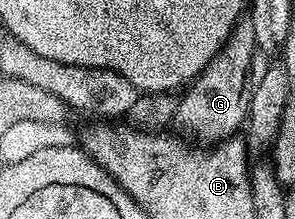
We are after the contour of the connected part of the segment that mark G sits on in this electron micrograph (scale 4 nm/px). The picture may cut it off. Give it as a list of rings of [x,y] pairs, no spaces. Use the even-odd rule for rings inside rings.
[[[242,16],[233,25],[233,31],[222,44],[221,51],[209,61],[207,68],[203,68],[199,77],[194,78],[180,95],[176,125],[179,124],[183,129],[190,130],[195,137],[207,141],[204,142],[207,144],[216,144],[226,138],[234,137],[244,127],[245,119],[249,117],[251,93],[249,73],[253,70],[253,54],[257,53],[253,19]]]

